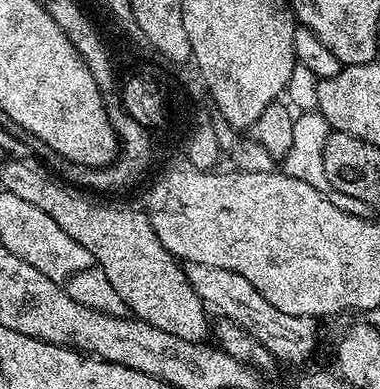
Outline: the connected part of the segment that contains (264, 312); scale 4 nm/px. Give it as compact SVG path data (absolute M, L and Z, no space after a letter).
M191 261L185 262L182 270L188 283L192 283L192 289L200 295L207 307L213 312L215 309L218 317L232 319L240 323L244 331L256 335L256 339L260 339L260 343L264 343L264 347L268 347L268 351L279 362L306 361L313 355L315 318L288 315L280 311L280 307L272 307L272 303L268 303L268 299L264 299L264 295L256 291L256 287L252 287L252 283L244 279L244 275L236 275L236 271Z

